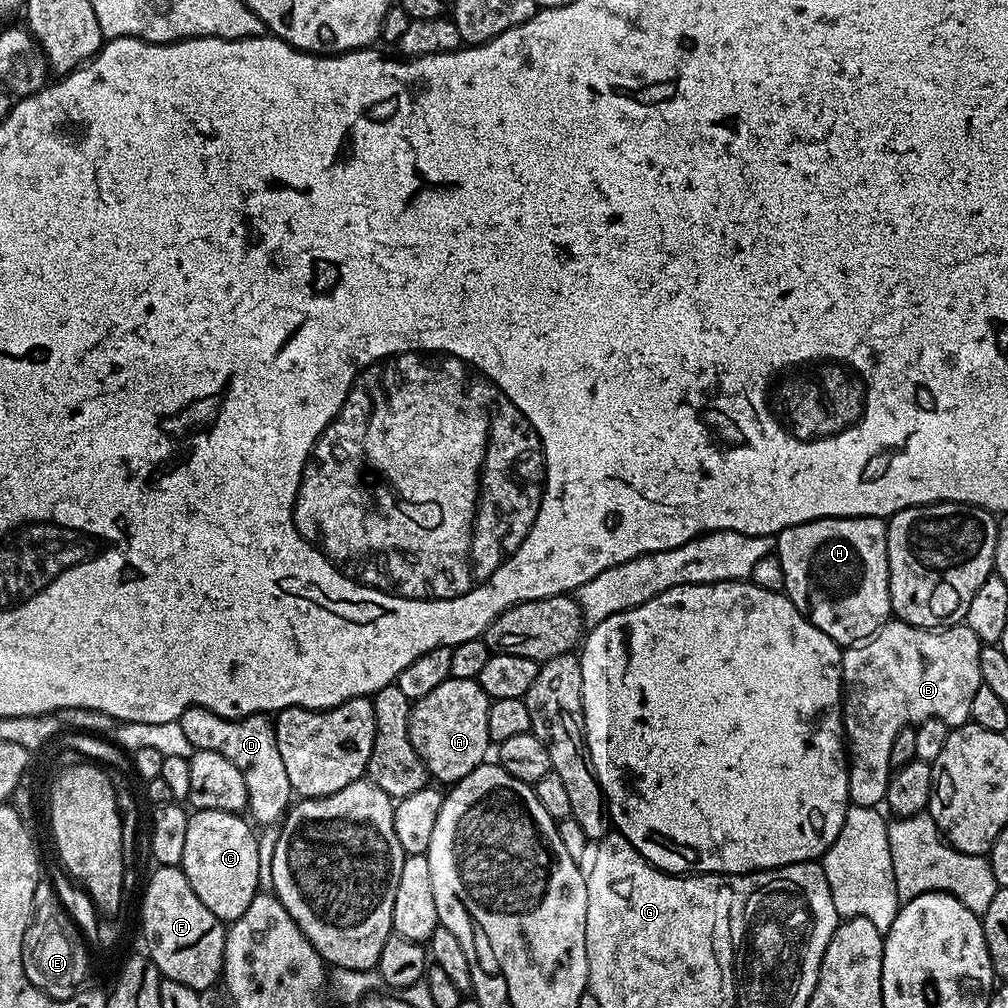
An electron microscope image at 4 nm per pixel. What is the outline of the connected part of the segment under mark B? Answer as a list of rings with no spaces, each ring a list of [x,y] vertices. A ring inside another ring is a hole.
[[[892,618],[875,634],[859,644],[854,644],[843,649],[840,658],[840,674],[842,677],[842,707],[844,709],[844,735],[846,737],[846,748],[850,753],[848,761],[848,798],[855,806],[866,806],[875,808],[885,803],[884,795],[888,789],[888,777],[890,775],[890,746],[894,746],[894,738],[898,730],[921,724],[924,720],[938,718],[948,724],[949,729],[958,728],[962,724],[969,723],[970,701],[974,699],[974,693],[980,689],[980,671],[978,670],[978,654],[980,653],[982,642],[970,630],[967,624],[961,622],[939,630],[930,628],[915,628],[906,622]]]

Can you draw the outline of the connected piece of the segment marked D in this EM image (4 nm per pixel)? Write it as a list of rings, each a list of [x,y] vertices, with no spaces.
[[[191,708],[180,715],[179,722],[193,749],[214,750],[214,754],[230,758],[230,762],[234,762],[234,766],[242,770],[248,791],[246,812],[257,825],[260,823],[264,824],[260,826],[276,826],[283,821],[293,803],[294,793],[290,778],[286,775],[286,765],[282,762],[282,754],[278,754],[276,726],[271,715],[261,714],[231,720],[205,708]]]

